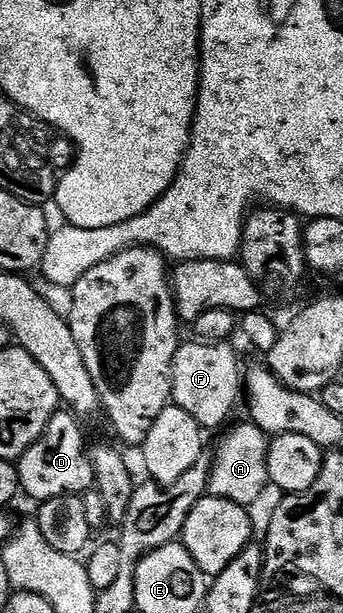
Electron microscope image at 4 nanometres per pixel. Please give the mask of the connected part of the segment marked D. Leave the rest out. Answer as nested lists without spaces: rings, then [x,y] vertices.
[[[70,411],[54,413],[43,434],[18,458],[19,483],[24,494],[42,503],[70,493],[83,495],[96,484],[89,444],[83,438],[80,418]]]

